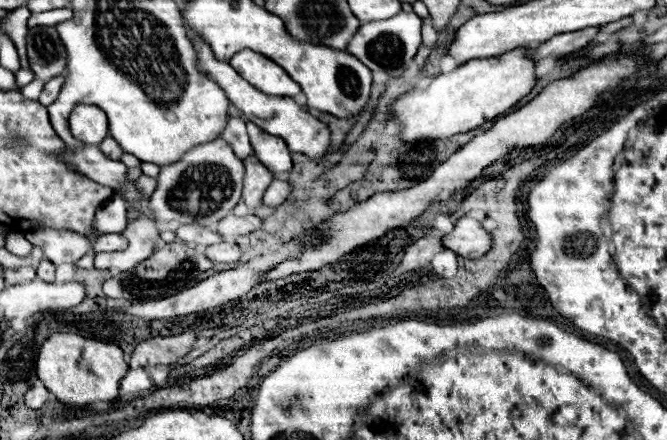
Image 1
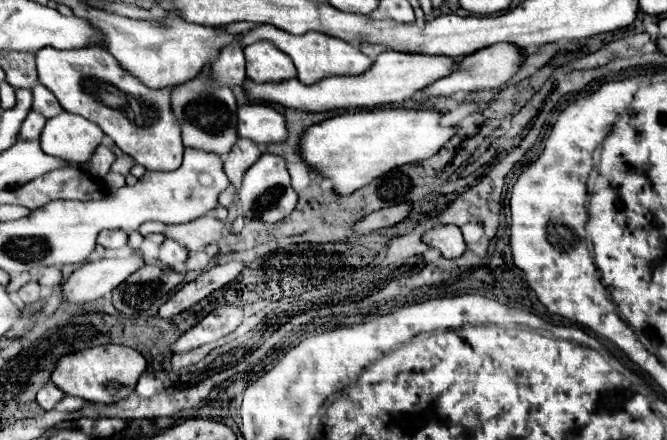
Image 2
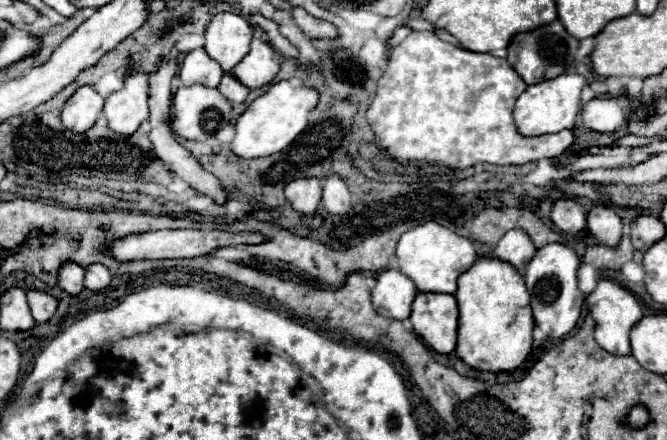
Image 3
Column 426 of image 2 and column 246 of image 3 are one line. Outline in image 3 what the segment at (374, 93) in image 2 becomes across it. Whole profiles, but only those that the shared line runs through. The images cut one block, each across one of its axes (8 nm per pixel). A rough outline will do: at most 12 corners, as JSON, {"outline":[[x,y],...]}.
{"outline":[[252,38],[232,70],[250,90],[272,82],[280,62],[268,42]]}

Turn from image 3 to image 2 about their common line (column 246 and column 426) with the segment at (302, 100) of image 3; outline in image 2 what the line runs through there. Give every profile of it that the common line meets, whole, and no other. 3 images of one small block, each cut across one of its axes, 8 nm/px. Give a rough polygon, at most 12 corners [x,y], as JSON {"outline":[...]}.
{"outline":[[354,110],[300,138],[308,168],[354,192],[434,156],[442,112]]}

